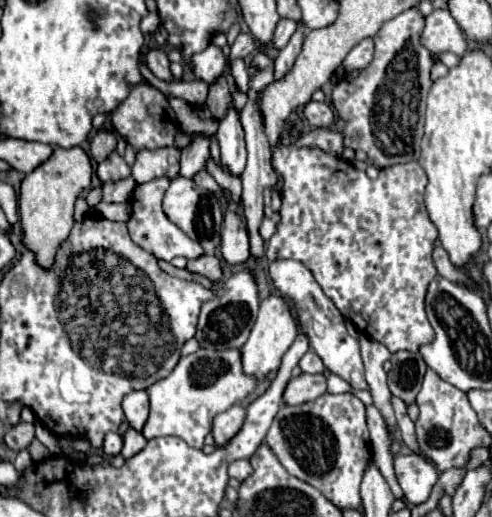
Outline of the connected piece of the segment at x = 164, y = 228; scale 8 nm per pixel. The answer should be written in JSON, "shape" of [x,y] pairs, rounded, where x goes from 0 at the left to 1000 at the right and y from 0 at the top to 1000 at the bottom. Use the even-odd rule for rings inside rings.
{"shape":[[[309,346],[301,354],[276,358],[272,377],[268,377],[268,416],[256,431],[264,458],[276,474],[285,474],[301,489],[309,489],[313,497],[333,501],[333,505],[350,505],[362,493],[370,493],[378,501],[402,501],[407,493],[415,493],[415,482],[407,478],[407,470],[390,466],[374,447],[366,447],[329,408],[329,381],[333,381],[341,358],[346,358],[346,346]]]}

